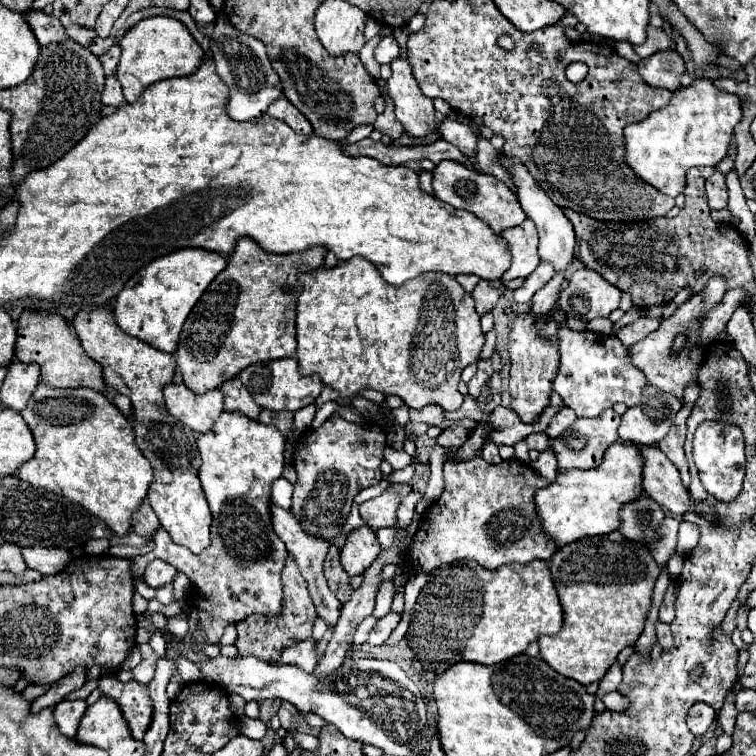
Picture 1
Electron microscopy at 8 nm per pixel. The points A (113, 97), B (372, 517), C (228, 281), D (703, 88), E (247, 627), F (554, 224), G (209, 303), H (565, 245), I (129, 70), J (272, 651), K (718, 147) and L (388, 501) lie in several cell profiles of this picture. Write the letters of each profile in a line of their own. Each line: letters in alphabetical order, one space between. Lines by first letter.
A
B L
C G
D K
E J
F H
I

